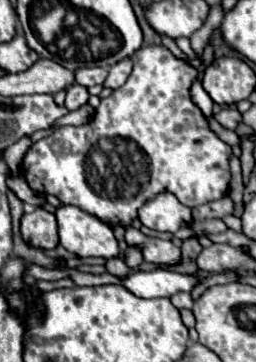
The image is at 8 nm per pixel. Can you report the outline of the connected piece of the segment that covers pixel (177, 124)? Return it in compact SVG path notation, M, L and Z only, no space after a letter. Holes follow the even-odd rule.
M164 45L140 47L132 55L132 61L134 69L128 81L106 97L106 103L100 103L86 125L60 127L54 135L34 141L22 161L24 179L36 193L54 195L62 203L78 205L112 227L128 227L138 217L138 209L160 193L174 193L182 205L194 209L226 195L230 183L232 147L210 129L208 119L190 95L190 87L198 79L198 71L186 59L174 57ZM144 163L146 181L134 191L134 177L144 169Z

